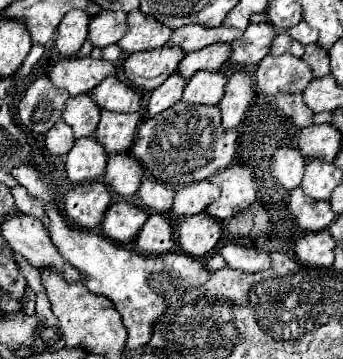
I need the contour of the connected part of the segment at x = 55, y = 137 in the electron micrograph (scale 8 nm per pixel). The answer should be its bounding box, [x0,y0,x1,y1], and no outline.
[46,120,76,156]

